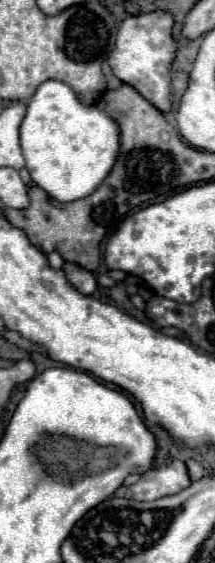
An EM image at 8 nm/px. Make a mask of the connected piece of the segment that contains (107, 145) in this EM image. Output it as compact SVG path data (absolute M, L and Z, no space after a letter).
M46 80L26 102L28 112L20 126L22 154L36 186L58 202L90 196L102 182L120 150L120 126L96 106L84 106L66 82Z

